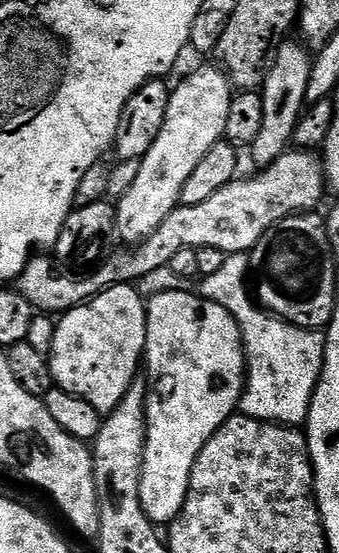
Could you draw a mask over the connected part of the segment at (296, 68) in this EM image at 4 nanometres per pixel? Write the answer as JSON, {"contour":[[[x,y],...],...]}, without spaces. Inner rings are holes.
{"contour":[[[294,38],[287,39],[286,43],[280,46],[276,54],[276,62],[272,62],[272,70],[268,70],[268,78],[260,89],[264,102],[264,123],[260,125],[260,135],[256,137],[256,142],[248,149],[248,155],[258,163],[259,169],[276,162],[276,158],[283,156],[291,147],[298,119],[302,117],[307,107],[306,95],[312,56],[297,39],[295,40]]]}

